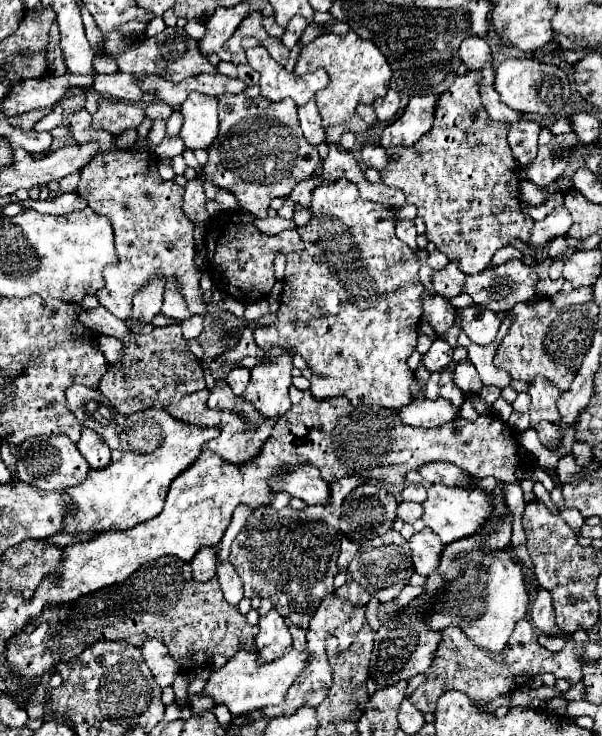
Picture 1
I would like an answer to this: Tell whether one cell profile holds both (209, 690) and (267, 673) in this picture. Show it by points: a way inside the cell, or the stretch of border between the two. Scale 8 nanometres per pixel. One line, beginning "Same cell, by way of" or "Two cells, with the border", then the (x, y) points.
Same cell, by way of (224, 690)

